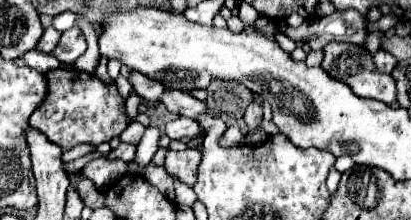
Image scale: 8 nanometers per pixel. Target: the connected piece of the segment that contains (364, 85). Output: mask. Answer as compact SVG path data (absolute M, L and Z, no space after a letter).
M329 43L329 45L323 49L321 67L323 67L333 79L341 79L343 83L347 83L355 95L361 95L361 97L367 97L367 99L377 99L377 101L383 101L383 103L387 103L387 105L393 105L393 103L395 103L395 81L393 81L393 77L375 71L375 65L371 63L371 53L367 53L367 51L365 51L363 47L359 47L359 45Z

